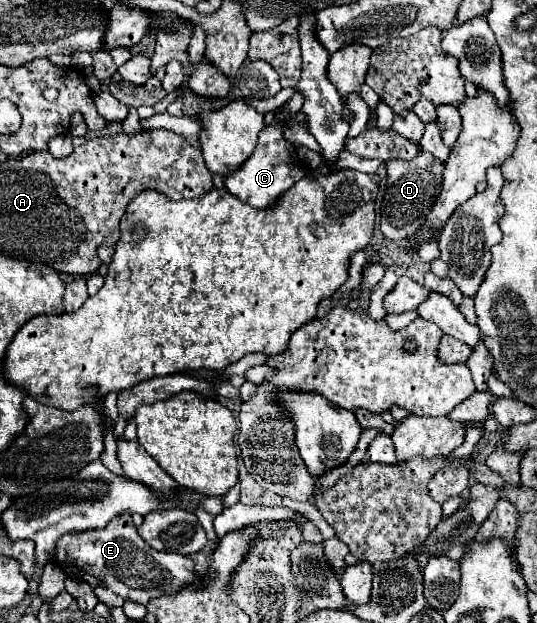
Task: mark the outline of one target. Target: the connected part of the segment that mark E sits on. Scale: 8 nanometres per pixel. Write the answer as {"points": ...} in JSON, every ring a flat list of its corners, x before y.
{"points":[[121,513,109,521,105,529,91,529,81,533,67,533,55,545,55,561,67,577,79,579,87,585,105,587,125,601,147,605,151,599,177,593,185,585,203,587,203,579,195,573,195,561,187,555,151,549,137,533,129,513]]}

